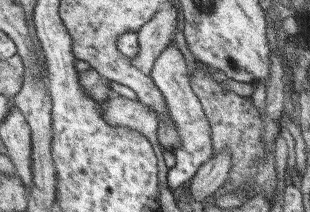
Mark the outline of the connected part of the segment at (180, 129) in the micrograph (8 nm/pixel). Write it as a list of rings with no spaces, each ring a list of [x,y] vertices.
[[[170,43],[154,60],[153,68],[150,70],[149,78],[159,88],[165,102],[167,103],[168,117],[173,121],[179,136],[181,137],[181,145],[172,149],[175,157],[175,164],[168,169],[166,181],[168,189],[172,192],[176,187],[182,185],[184,181],[188,181],[196,169],[213,155],[210,149],[211,133],[208,133],[208,124],[206,117],[200,109],[199,99],[196,99],[196,94],[190,89],[191,83],[188,83],[188,67],[180,55],[180,51],[176,45]]]

